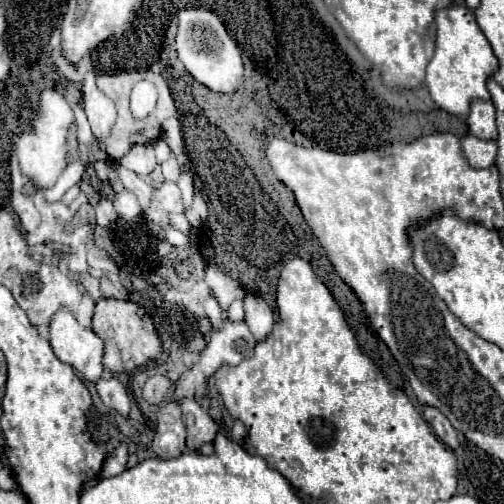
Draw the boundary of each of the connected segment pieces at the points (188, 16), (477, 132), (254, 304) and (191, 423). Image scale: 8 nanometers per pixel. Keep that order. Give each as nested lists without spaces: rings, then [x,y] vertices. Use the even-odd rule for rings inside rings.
[[[181,10],[177,32],[177,54],[187,72],[213,92],[235,92],[241,84],[243,62],[237,42],[227,34],[223,22],[209,10]]]
[[[471,100],[469,114],[465,118],[469,132],[477,138],[497,138],[497,128],[495,128],[495,106],[491,100]]]
[[[245,296],[243,300],[245,306],[245,324],[249,326],[251,334],[255,334],[257,340],[267,338],[267,334],[273,328],[273,310],[269,308],[269,304],[261,298],[261,296]]]
[[[193,398],[181,400],[181,412],[183,412],[183,422],[187,426],[189,450],[199,450],[205,442],[213,442],[217,434],[217,424]]]

